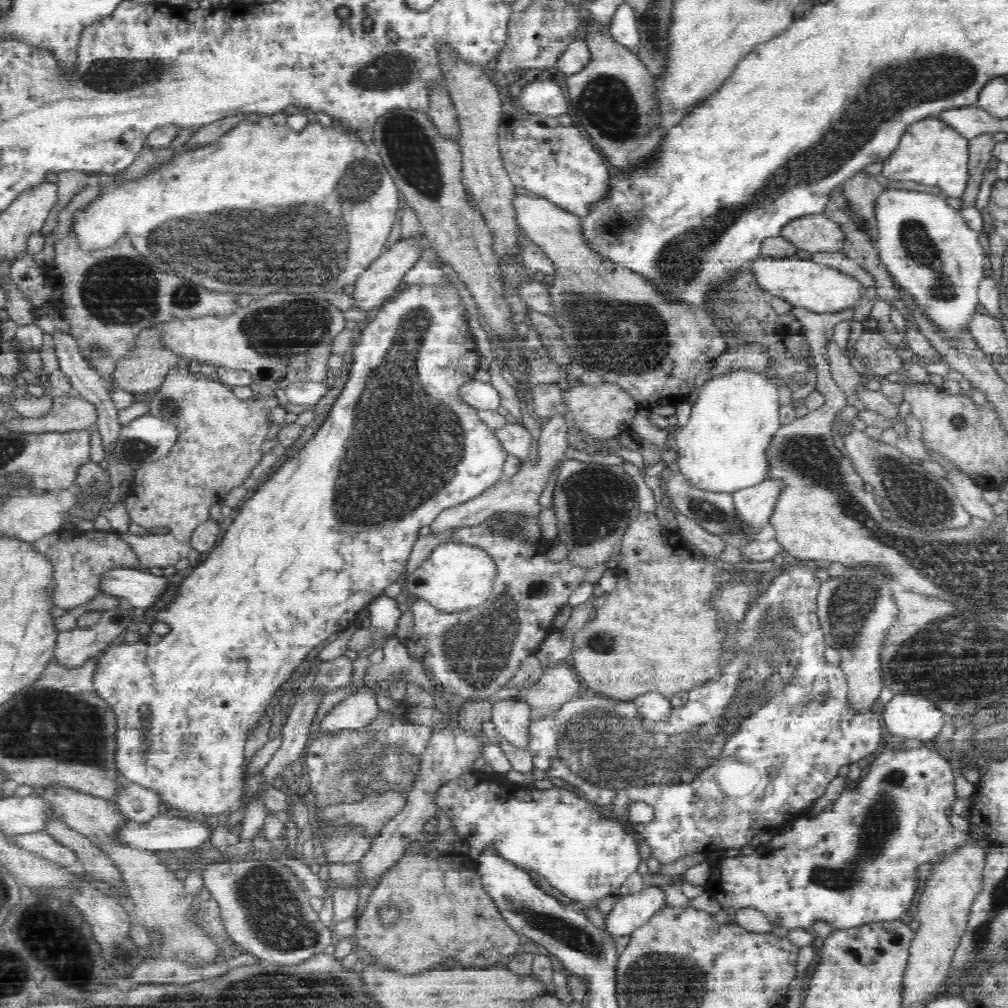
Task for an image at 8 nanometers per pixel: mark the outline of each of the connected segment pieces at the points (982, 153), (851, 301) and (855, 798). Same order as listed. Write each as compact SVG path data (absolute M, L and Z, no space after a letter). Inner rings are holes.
M984 133L972 138L969 143L969 163L968 163L968 182L967 188L960 199L963 200L963 208L974 206L978 196L983 172L986 165L991 160L992 151L994 150L993 133Z
M759 256L752 263L755 265L755 278L759 287L770 295L783 298L793 307L802 306L817 313L844 311L854 306L864 294L863 282L838 269L817 264L812 259L802 259L798 256Z
M931 744L908 750L884 748L878 754L857 787L844 789L824 814L812 820L797 819L790 824L790 832L774 832L774 838L759 845L754 854L725 857L718 864L716 872L720 872L720 878L716 878L716 890L732 898L732 908L758 908L772 925L782 925L788 930L803 928L809 932L816 921L830 923L834 930L842 931L909 916L908 909L918 890L918 866L942 862L966 842L977 838L974 833L954 829L949 822L950 814L946 812L950 813L956 799L956 775L949 760L942 758Z

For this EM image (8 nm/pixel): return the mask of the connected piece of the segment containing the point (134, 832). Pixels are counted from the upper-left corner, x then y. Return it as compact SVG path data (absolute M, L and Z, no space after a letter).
M163 811L146 824L128 821L116 837L132 847L166 853L170 850L194 849L208 836L210 826L206 828L200 822L188 822L186 818L179 817L178 813Z

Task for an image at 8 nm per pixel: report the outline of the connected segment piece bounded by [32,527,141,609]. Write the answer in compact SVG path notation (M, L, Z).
M58 528L52 534L47 534L38 540L33 541L33 549L44 556L46 560L52 563L53 589L51 590L51 601L54 606L62 609L73 609L81 604L87 603L91 598L100 594L99 586L101 583L101 574L111 568L133 568L140 569L136 553L132 547L124 542L116 531L96 531L95 529L86 532L80 532L77 528Z

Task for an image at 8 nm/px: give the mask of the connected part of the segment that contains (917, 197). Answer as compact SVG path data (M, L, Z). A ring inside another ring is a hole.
M886 189L878 195L876 200L876 221L878 222L878 240L875 242L876 249L879 253L879 258L884 264L884 267L889 271L889 275L893 277L895 283L905 292L911 296L913 304L917 306L921 314L936 326L937 332L942 334L942 337L950 339L950 341L962 341L964 332L968 332L968 324L976 314L976 306L979 303L979 287L981 281L985 278L984 270L989 266L988 257L984 254L984 250L980 245L979 233L976 233L972 228L966 225L966 222L961 216L959 210L952 209L950 205L944 201L943 197L933 195L926 192L918 192L916 190L906 189Z

